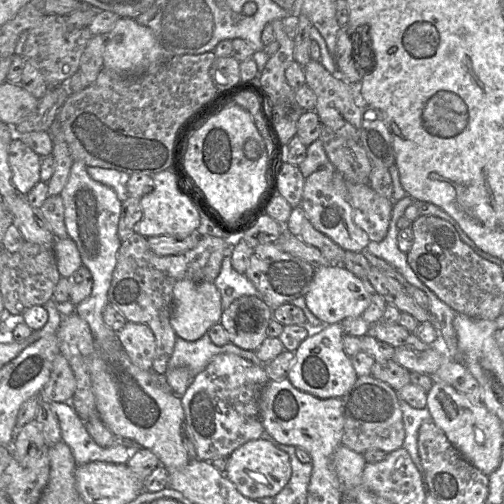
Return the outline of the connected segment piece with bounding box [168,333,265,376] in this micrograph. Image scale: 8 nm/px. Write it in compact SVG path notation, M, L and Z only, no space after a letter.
M205 333L196 341L186 341L177 336L174 350L168 363L168 370L186 366L191 370L193 376L203 371L210 361L218 354L232 353L264 368L265 363L261 361L255 351L242 349L232 343L216 346Z

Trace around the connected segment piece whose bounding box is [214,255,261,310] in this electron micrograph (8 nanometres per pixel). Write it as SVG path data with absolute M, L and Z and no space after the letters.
M230 255L224 257L219 275L214 284L221 295L222 309L241 296L256 296L261 299L261 294L253 283L244 275L234 270Z

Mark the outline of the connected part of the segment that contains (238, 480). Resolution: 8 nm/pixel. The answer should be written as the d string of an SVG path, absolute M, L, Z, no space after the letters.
M259 438L247 441L231 453L225 475L242 495L256 500L267 496L275 497L289 482L292 467L288 453Z

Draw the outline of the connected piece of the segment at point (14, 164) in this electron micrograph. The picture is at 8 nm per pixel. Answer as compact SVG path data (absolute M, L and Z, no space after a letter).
M15 135L8 148L8 162L19 194L25 196L40 181L41 158Z

